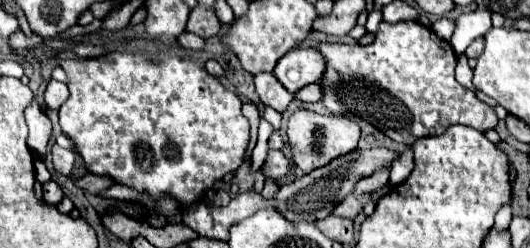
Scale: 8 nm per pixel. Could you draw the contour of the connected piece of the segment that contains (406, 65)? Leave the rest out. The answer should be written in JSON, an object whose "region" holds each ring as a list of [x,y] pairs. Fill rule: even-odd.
{"region":[[[381,21],[373,43],[369,45],[331,45],[323,43],[319,51],[327,59],[327,75],[321,81],[323,87],[323,103],[335,115],[357,115],[371,125],[379,127],[387,137],[397,143],[413,145],[419,137],[427,135],[441,135],[449,125],[469,125],[481,133],[495,129],[497,115],[493,107],[485,105],[477,99],[477,95],[455,81],[455,63],[457,55],[449,41],[437,37],[429,27],[417,21],[399,21],[387,23]],[[437,111],[439,121],[433,129],[425,129],[421,123],[421,113]]]}

